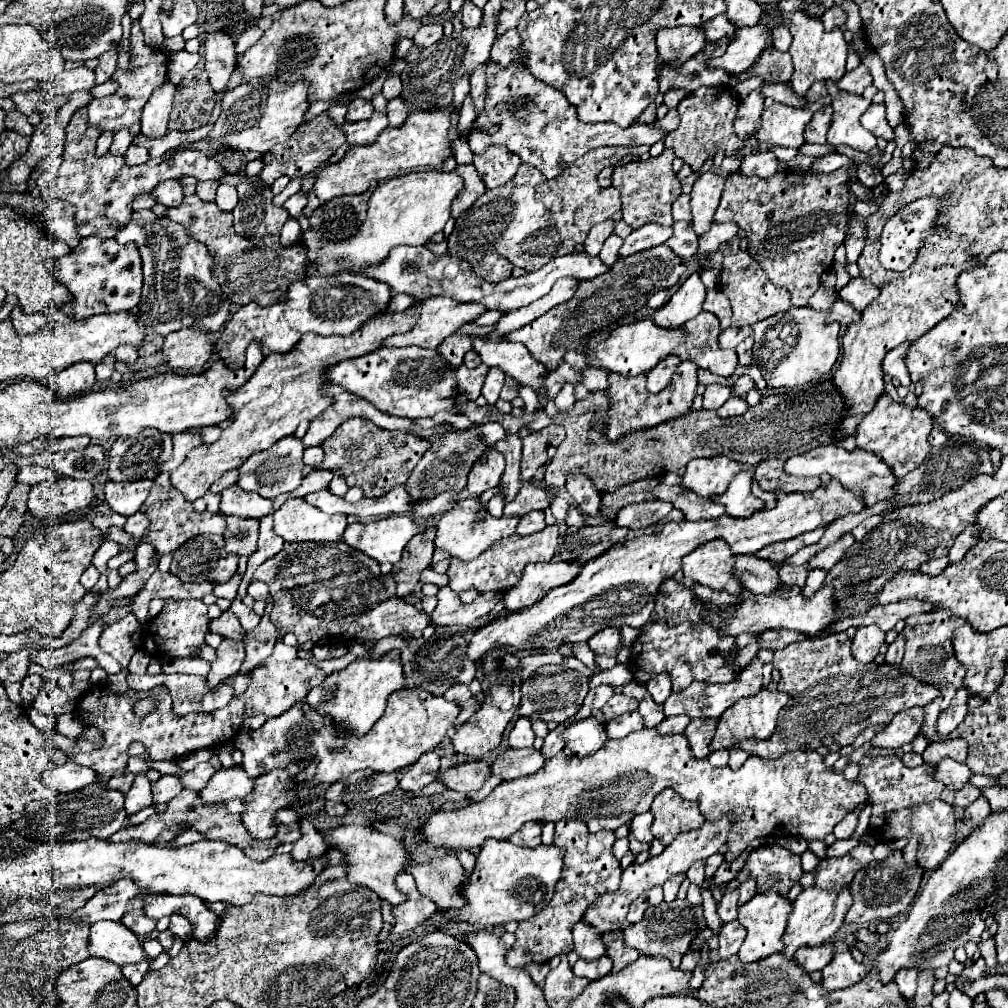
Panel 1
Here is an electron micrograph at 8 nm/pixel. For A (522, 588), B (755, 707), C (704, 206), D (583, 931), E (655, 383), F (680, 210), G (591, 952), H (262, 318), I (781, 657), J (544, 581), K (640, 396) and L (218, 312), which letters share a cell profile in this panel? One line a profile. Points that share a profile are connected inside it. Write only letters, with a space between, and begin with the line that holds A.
A J
B
C
D G
E
F
H
I
K
L

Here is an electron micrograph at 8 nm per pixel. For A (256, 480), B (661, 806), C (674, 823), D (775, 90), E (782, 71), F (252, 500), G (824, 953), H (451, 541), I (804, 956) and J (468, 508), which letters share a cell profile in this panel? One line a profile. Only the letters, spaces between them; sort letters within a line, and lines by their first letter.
A
B C
D
E
F
G I
H J

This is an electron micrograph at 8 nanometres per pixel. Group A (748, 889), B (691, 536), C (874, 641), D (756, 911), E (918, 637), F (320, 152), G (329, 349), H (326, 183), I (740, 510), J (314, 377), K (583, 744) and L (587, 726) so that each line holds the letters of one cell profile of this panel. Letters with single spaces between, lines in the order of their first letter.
A
B
C
D
E
F
G J
H
I
K L

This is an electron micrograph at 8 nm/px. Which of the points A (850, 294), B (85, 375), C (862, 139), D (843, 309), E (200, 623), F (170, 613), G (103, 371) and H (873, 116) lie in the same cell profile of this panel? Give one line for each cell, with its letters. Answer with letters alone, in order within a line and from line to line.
A
B
C
D
E F
G
H

